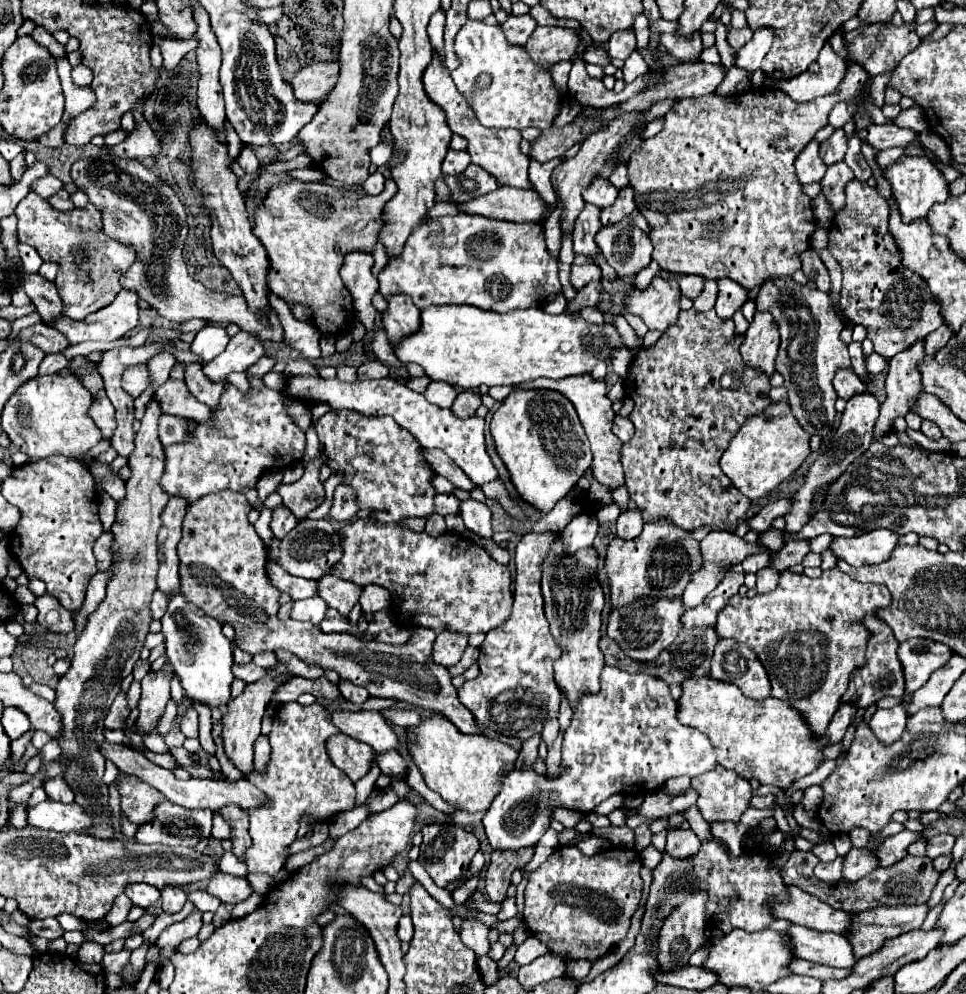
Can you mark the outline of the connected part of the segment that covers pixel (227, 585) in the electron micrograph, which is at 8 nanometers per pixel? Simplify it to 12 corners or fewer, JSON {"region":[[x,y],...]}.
{"region":[[222,490],[184,514],[180,592],[248,654],[288,650],[370,696],[482,732],[436,632],[362,642],[280,620],[250,504]]}

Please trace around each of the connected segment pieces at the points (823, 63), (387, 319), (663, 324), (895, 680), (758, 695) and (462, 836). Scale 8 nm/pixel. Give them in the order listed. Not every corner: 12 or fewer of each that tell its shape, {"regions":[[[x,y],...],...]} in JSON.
{"regions":[[[830,42],[820,50],[820,72],[802,72],[778,82],[796,102],[834,94],[846,60]],[[392,296],[382,322],[394,346],[418,332],[410,296]],[[658,274],[646,290],[632,284],[624,308],[650,330],[678,322],[682,292],[676,276]],[[876,616],[866,666],[850,676],[842,702],[866,708],[904,696],[900,642]],[[718,640],[710,676],[736,684],[752,700],[770,682],[750,648]],[[424,826],[418,862],[434,884],[462,880],[480,848],[458,826]]]}

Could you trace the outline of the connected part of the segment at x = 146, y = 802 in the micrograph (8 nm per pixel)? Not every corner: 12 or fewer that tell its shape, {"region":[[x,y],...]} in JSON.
{"region":[[136,776],[122,778],[122,812],[134,824],[152,818],[166,796]]}

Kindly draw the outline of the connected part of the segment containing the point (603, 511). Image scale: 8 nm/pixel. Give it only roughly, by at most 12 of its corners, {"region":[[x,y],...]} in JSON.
{"region":[[614,502],[596,511],[600,525],[616,522],[620,507]]}

